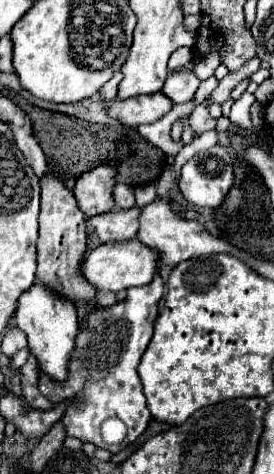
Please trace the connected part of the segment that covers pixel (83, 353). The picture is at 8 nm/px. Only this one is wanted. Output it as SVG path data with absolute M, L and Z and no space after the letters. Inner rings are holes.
M155 272L153 280L147 286L127 290L125 302L119 306L93 310L87 314L87 326L79 328L73 358L69 364L69 380L65 384L53 382L47 376L39 376L39 390L51 402L61 402L69 398L79 398L77 406L71 406L61 418L67 436L77 436L83 442L93 442L97 448L105 448L109 452L121 452L127 444L135 442L151 420L151 412L147 408L147 400L143 394L143 386L137 374L137 366L141 362L143 352L147 350L153 324L157 318L159 300L163 298L163 278ZM101 312L105 312L101 322ZM117 416L127 424L127 436L121 444L107 444L101 438L101 422L105 418Z

